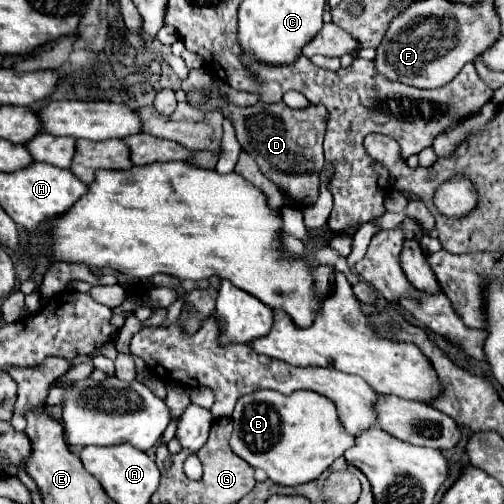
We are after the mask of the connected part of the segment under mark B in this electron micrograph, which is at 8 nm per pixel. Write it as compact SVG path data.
M256 390L240 396L232 414L234 430L230 448L252 468L262 468L270 480L282 486L298 486L312 480L332 466L332 462L356 444L338 418L336 404L318 392L292 392L284 396L272 390Z

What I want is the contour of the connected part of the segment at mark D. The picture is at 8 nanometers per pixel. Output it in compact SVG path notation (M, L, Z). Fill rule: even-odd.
M200 68L192 70L188 78L180 86L186 94L192 90L200 90L206 94L206 100L200 104L200 110L214 110L220 108L228 120L234 122L236 136L240 146L252 154L262 168L262 174L272 180L280 190L286 192L292 200L302 204L306 208L308 204L316 202L320 194L320 172L322 172L322 140L326 133L326 122L328 122L328 112L322 105L310 105L302 110L288 108L284 102L278 104L264 104L258 102L254 106L236 106L222 98L222 92L214 86L210 72Z

